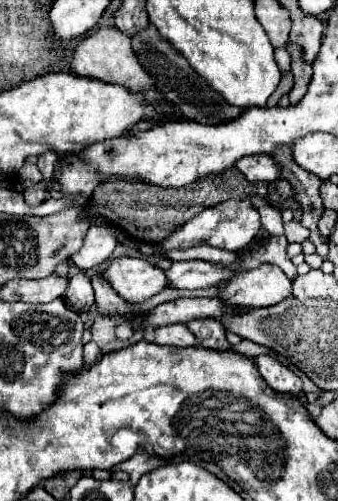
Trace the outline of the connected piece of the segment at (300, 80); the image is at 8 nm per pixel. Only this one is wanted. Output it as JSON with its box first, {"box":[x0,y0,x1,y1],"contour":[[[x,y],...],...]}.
{"box":[287,45,313,105],"contour":[[[287,45],[287,51],[291,53],[291,71],[295,75],[295,85],[293,85],[291,93],[289,93],[289,101],[291,101],[291,105],[297,105],[303,99],[303,95],[307,93],[309,79],[311,79],[313,71],[311,71],[309,63],[303,63],[303,59],[301,59],[303,51],[301,51],[301,47]]]}

